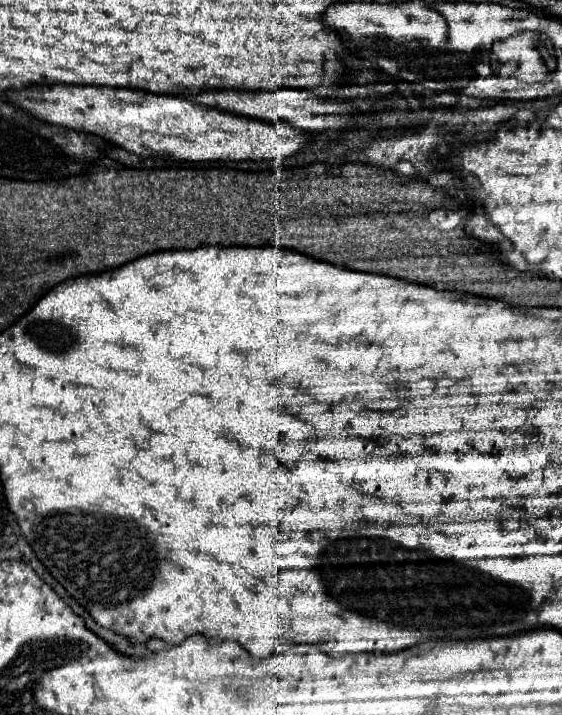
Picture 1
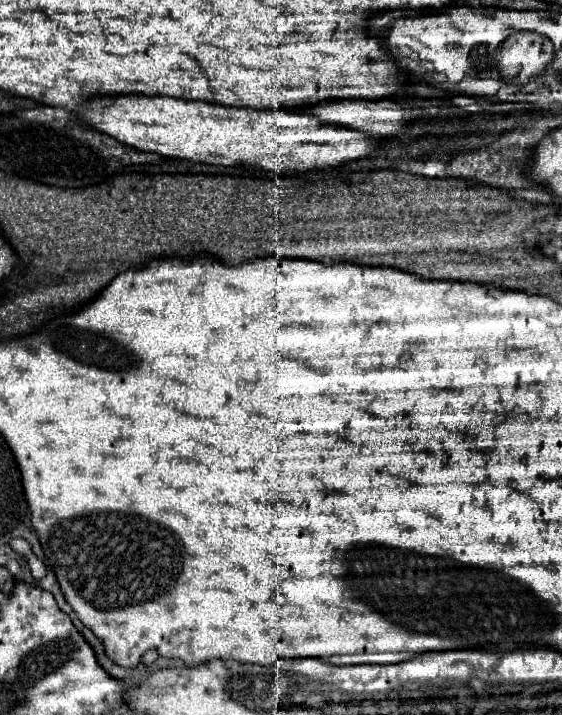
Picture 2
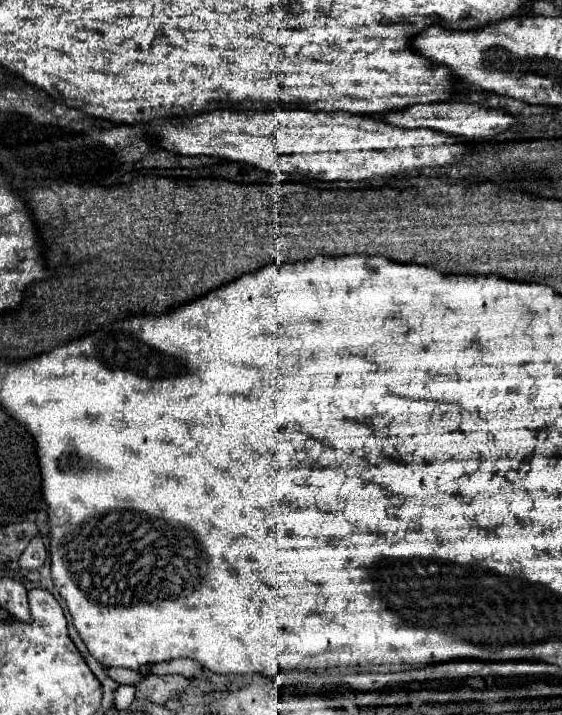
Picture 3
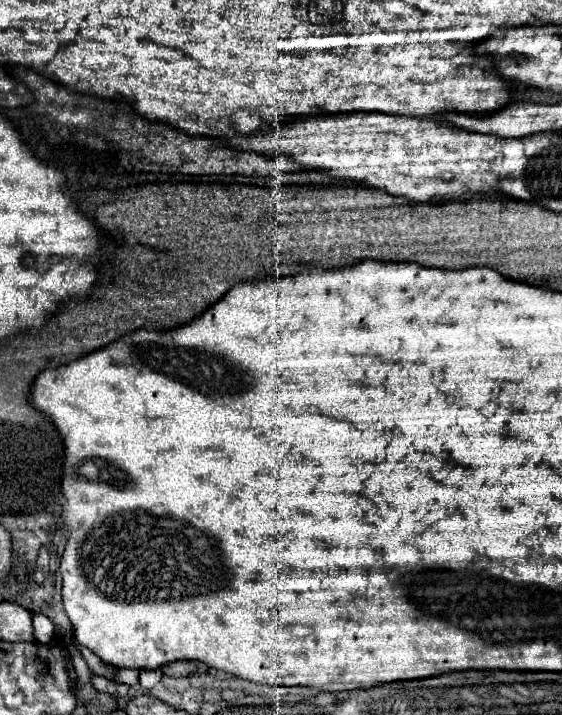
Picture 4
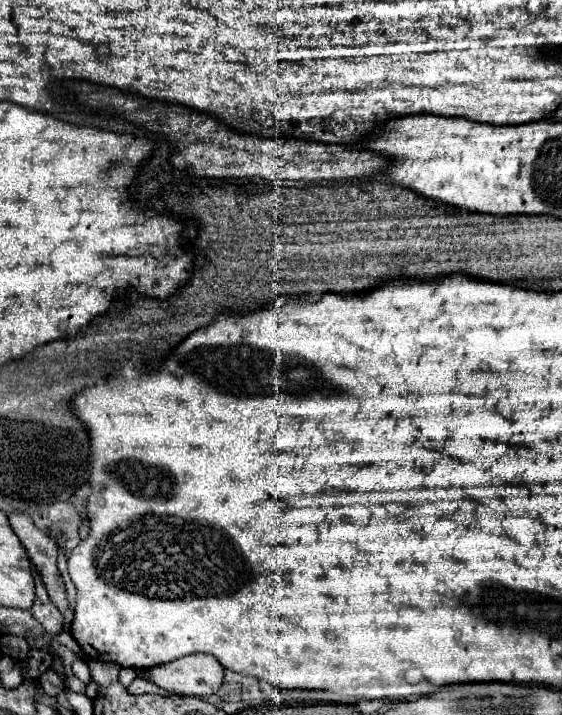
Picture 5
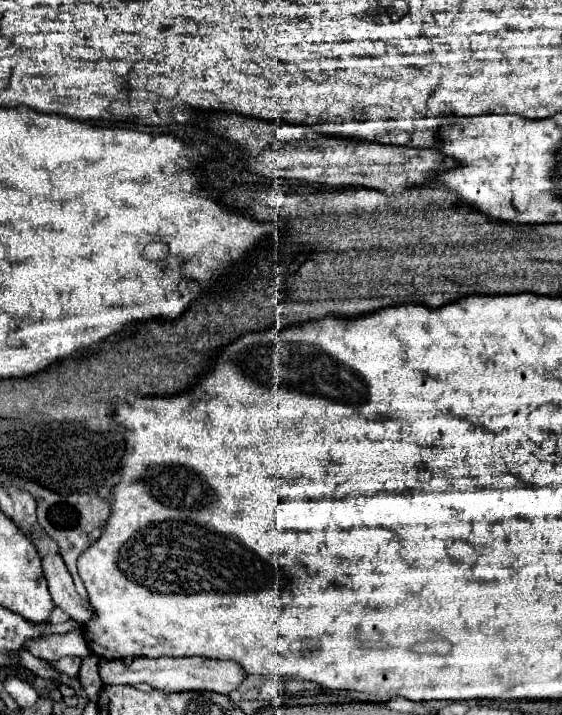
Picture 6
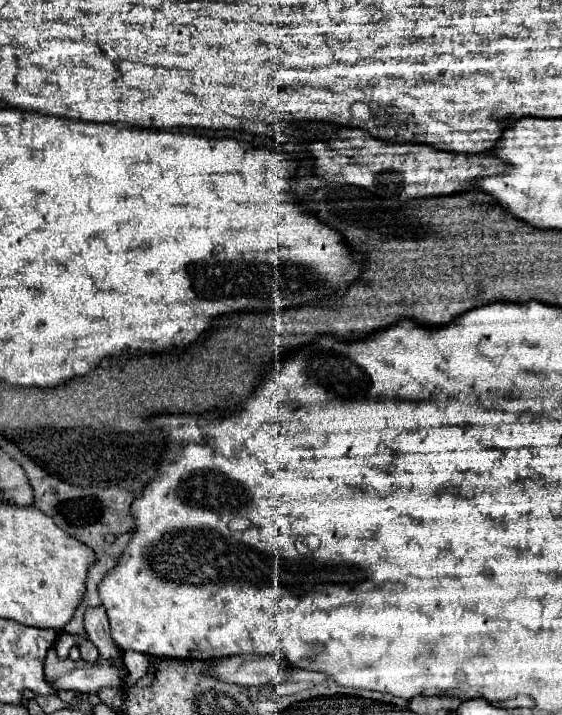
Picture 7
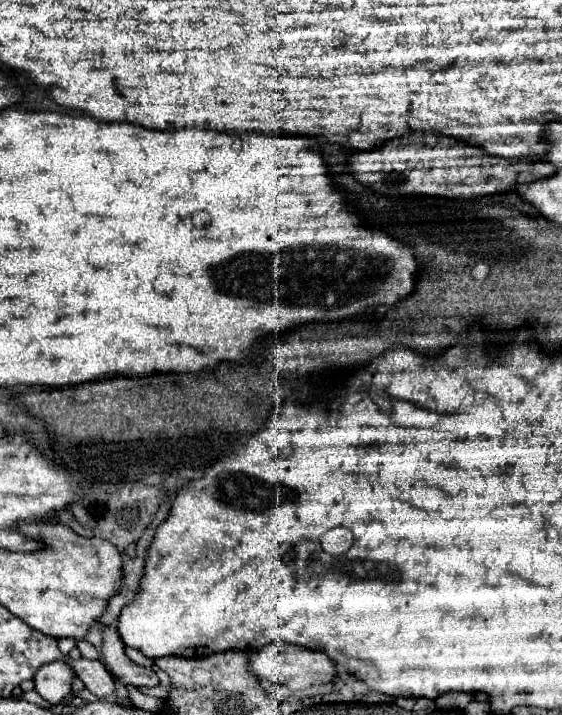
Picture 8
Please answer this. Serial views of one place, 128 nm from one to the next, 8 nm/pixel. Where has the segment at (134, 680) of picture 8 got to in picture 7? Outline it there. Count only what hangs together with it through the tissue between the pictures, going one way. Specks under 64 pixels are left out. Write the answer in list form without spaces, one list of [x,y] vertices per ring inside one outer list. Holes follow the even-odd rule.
[[[104,606],[96,608],[86,608],[84,612],[84,628],[88,634],[88,640],[98,648],[102,658],[112,658],[112,656],[122,656],[122,652],[114,646],[112,638],[108,636],[108,618],[104,612]]]

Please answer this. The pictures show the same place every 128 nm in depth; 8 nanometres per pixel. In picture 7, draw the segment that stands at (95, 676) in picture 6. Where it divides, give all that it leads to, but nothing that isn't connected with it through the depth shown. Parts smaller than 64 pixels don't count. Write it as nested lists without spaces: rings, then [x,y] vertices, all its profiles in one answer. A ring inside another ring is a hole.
[[[84,642],[84,644],[80,644],[78,648],[80,648],[80,654],[82,654],[82,660],[88,662],[88,664],[96,662],[98,656],[100,656],[100,654],[98,654],[98,648],[96,648],[92,642]]]

